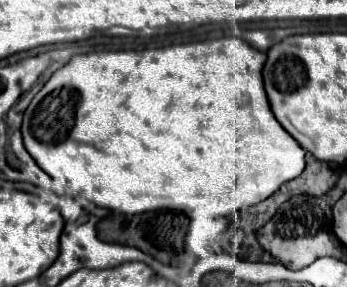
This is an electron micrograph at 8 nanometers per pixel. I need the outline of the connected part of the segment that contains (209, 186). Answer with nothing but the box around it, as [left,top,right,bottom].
[23,37,305,217]

